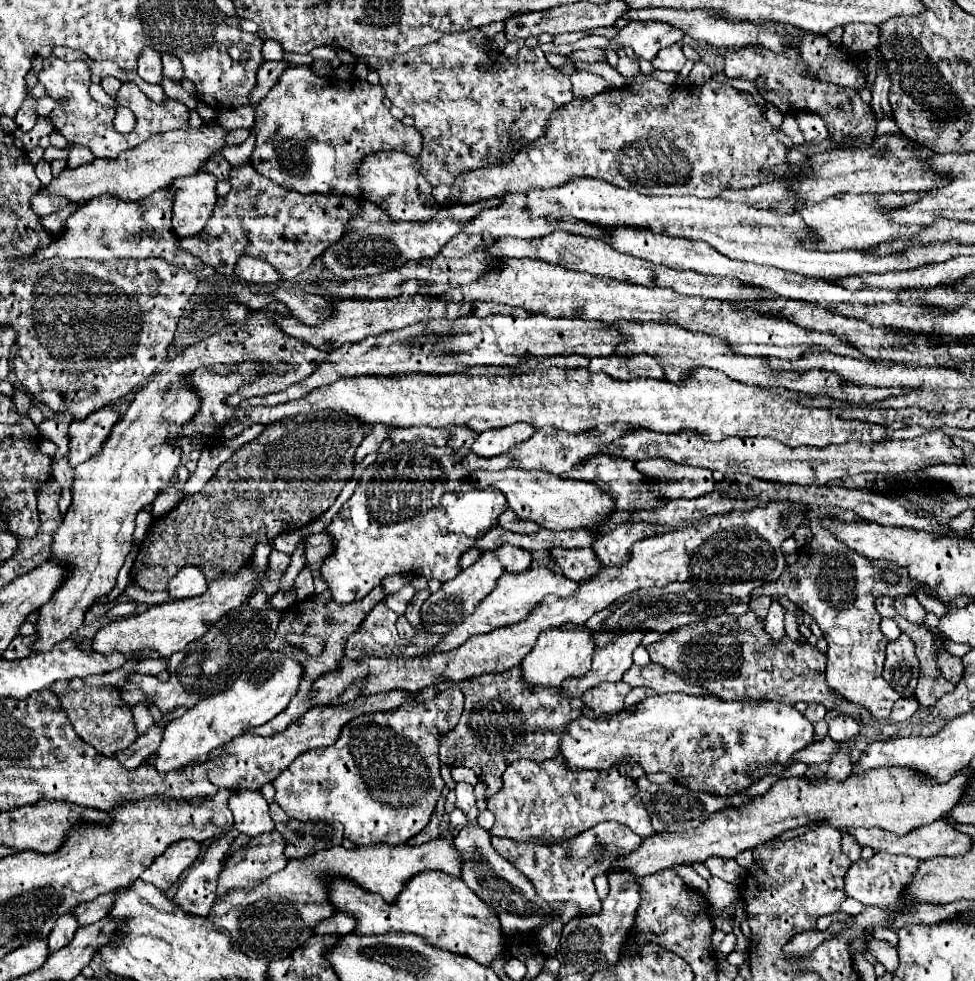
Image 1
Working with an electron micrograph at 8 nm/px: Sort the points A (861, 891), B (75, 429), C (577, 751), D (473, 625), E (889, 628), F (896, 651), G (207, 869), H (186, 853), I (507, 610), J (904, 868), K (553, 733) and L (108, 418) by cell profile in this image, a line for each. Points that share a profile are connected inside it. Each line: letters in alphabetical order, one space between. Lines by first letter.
A J
B L
C
D I
E
F
G
H
K

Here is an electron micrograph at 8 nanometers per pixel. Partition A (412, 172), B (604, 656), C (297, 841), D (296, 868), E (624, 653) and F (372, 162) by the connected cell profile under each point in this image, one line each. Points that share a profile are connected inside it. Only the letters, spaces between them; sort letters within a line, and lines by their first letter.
A F
B E
C
D

